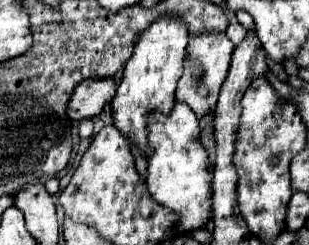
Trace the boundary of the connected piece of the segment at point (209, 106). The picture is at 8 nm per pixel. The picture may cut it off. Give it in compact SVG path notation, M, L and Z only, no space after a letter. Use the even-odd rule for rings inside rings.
M198 34L192 36L186 48L186 58L184 58L184 74L178 82L176 90L176 102L188 104L198 120L212 114L218 102L218 90L222 82L226 80L228 68L230 68L230 58L232 58L234 44L226 38L226 34Z

